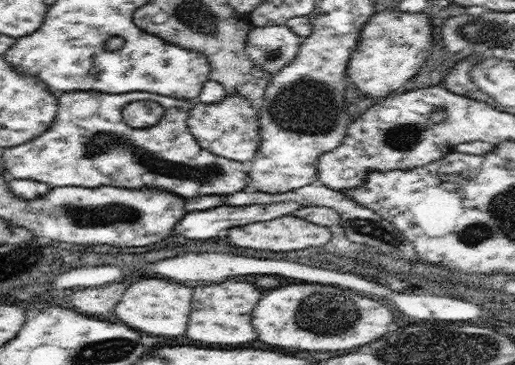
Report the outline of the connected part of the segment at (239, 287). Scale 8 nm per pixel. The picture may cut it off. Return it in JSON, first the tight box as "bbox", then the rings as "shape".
{"bbox":[186,280,262,346],"shape":[[[226,280],[220,284],[194,288],[192,314],[186,336],[202,344],[216,344],[216,346],[238,346],[256,340],[256,332],[250,324],[250,318],[252,318],[252,308],[260,298],[262,292],[254,284],[238,280]]]}

